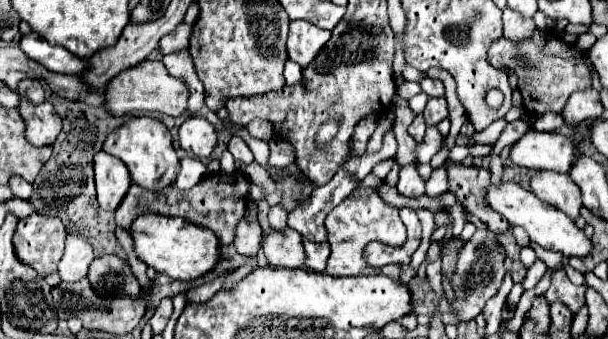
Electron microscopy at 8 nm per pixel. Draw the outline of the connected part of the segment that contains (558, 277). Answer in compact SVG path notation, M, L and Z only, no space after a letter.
M556 270L552 274L552 284L548 288L548 302L562 302L572 312L578 312L578 308L584 306L584 286L574 286L564 270Z

